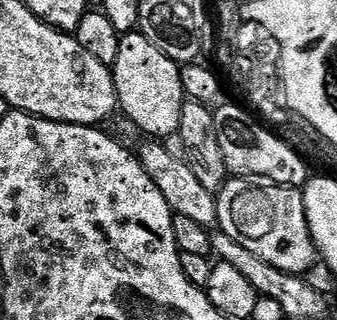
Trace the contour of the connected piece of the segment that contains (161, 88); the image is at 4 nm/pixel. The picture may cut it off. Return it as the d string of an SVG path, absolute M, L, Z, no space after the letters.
M136 30L119 38L117 58L113 65L115 93L119 99L121 111L133 118L142 135L147 138L174 137L179 130L184 94L181 86L180 65L170 60L149 38Z

